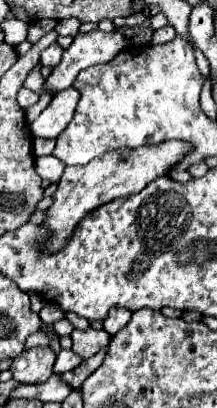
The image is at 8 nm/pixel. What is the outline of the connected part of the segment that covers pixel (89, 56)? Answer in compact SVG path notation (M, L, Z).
M96 29L90 33L78 33L72 45L64 51L62 61L56 65L56 69L52 69L50 77L46 77L44 91L52 93L70 89L80 71L112 61L126 47L126 41L126 35L120 31L104 33Z

